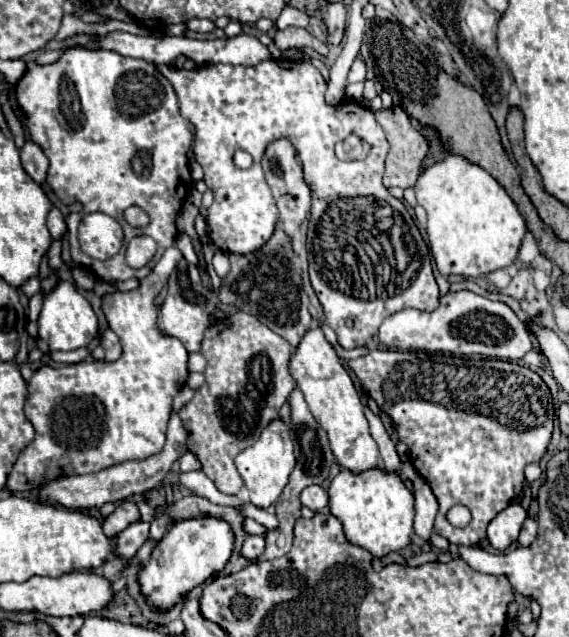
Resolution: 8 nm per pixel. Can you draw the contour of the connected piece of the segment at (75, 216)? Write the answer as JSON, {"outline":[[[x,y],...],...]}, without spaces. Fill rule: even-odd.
{"outline":[[[74,45],[74,47],[68,47],[60,55],[60,59],[52,65],[36,65],[36,61],[26,61],[26,73],[16,85],[16,99],[22,111],[26,113],[26,125],[30,131],[30,139],[36,145],[40,145],[46,157],[50,159],[48,185],[52,187],[54,195],[64,205],[72,205],[72,203],[82,205],[80,211],[72,211],[66,219],[72,259],[78,265],[92,269],[102,281],[108,281],[108,283],[124,281],[130,277],[142,279],[144,275],[148,275],[148,271],[162,257],[164,249],[174,245],[176,241],[174,221],[178,217],[178,211],[186,195],[192,189],[192,179],[190,179],[190,169],[188,169],[188,151],[190,151],[194,137],[192,137],[188,121],[178,111],[178,97],[170,81],[156,69],[156,65],[144,59],[128,59],[128,57],[120,57],[120,53],[110,51],[110,49],[88,49],[88,47]],[[132,205],[138,205],[146,211],[146,215],[150,217],[148,227],[132,227],[124,219],[124,209]],[[92,211],[102,211],[114,217],[124,229],[124,249],[120,249],[118,255],[106,261],[96,261],[88,257],[86,253],[82,253],[80,243],[78,243],[76,227],[80,219]],[[136,235],[148,235],[158,243],[158,251],[154,259],[142,269],[132,269],[124,261],[126,245]]]}

